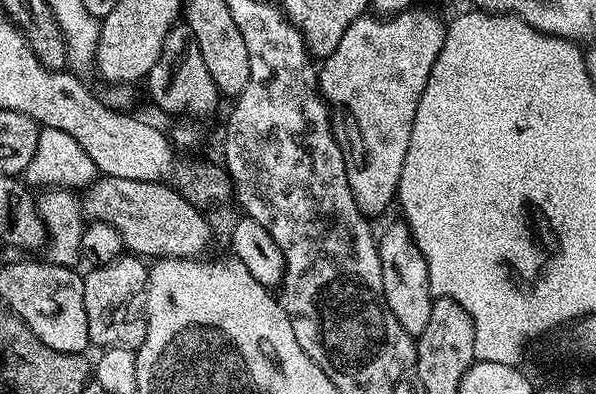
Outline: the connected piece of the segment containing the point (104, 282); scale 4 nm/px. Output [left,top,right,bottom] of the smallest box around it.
[83,255,150,351]

